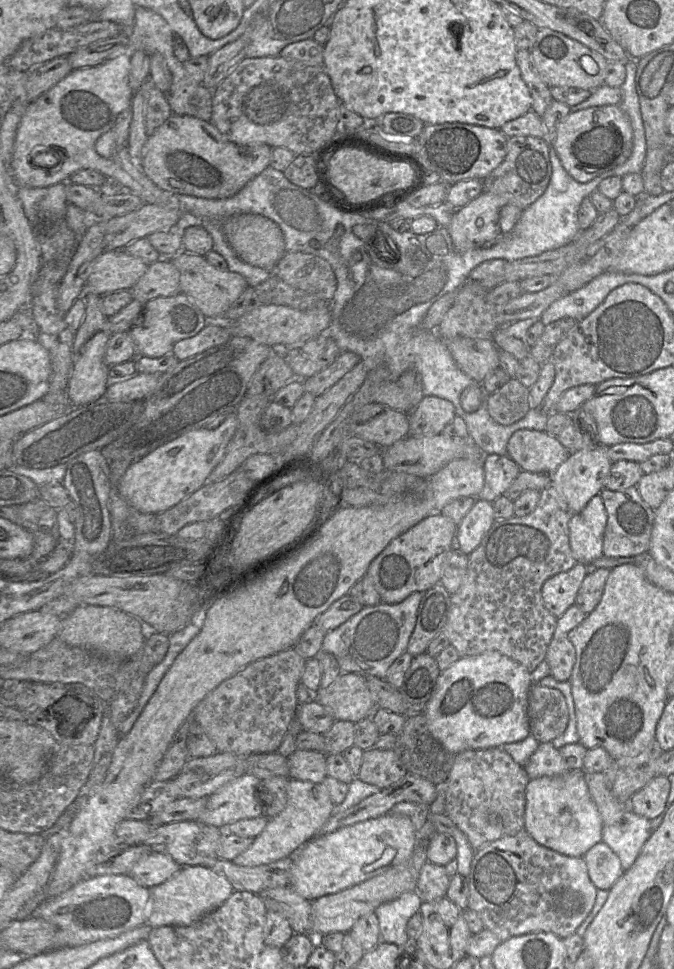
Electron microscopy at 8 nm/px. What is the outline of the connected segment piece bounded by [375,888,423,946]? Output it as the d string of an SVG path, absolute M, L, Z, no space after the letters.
M416 891L405 892L398 898L382 903L375 910L379 921L381 941L404 946L410 943L407 935L409 919L420 911L422 899Z

